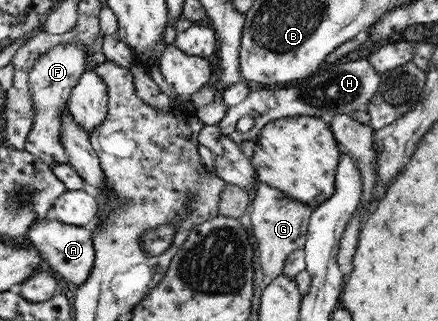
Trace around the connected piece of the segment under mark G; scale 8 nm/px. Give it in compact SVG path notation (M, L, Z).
M258 181L255 191L246 221L252 230L252 235L256 237L258 251L260 251L260 267L268 283L283 273L284 263L292 251L305 249L307 227L314 209L302 201L291 201L280 190L262 181Z

